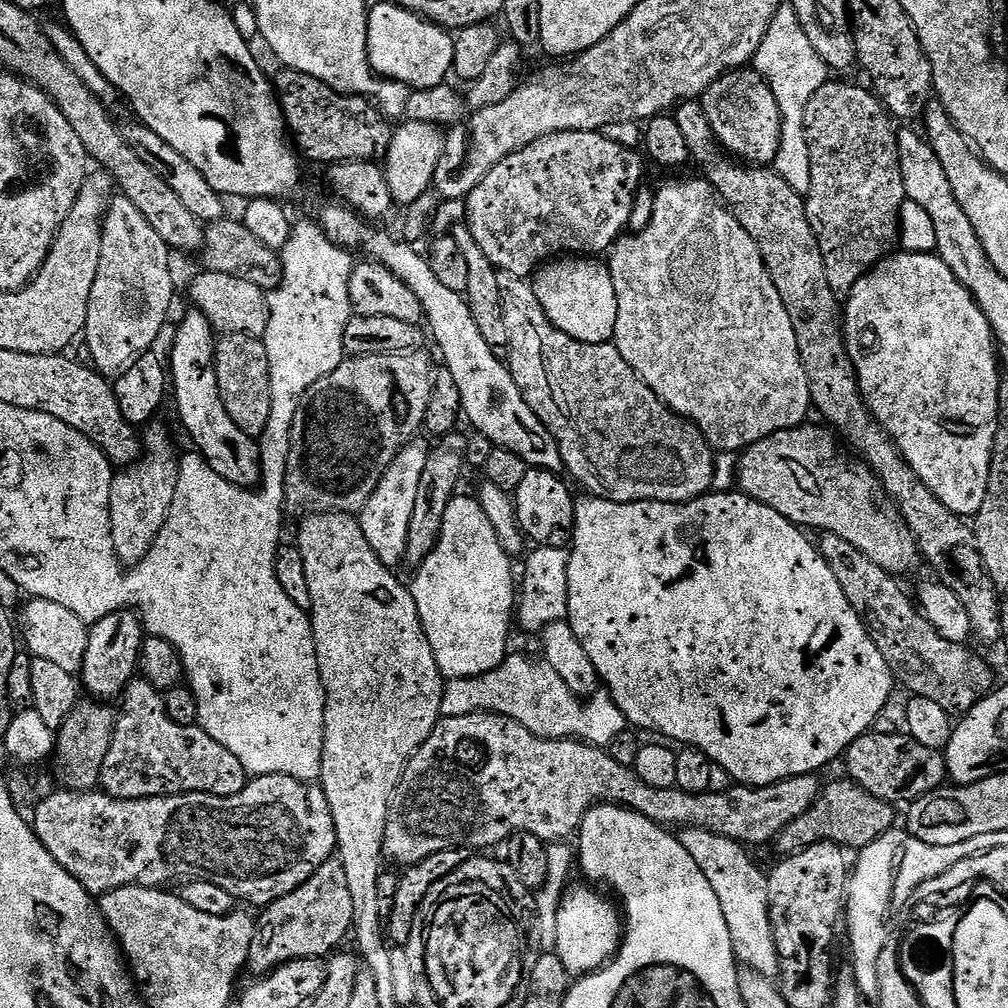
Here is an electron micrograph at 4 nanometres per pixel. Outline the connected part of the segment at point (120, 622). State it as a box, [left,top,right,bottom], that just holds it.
[78,610,145,702]

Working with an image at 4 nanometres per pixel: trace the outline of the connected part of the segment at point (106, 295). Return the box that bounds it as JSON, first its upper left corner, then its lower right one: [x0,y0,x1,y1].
[82,195,172,378]

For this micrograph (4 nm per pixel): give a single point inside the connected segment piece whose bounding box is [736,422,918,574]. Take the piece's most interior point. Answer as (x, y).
(800, 472)

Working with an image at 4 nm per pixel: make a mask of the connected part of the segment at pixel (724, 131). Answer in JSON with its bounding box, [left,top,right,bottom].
[702,67,782,166]

